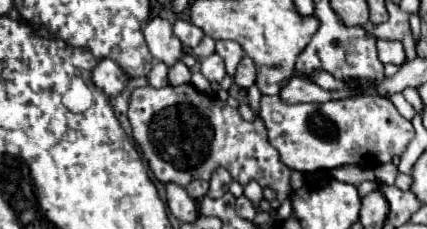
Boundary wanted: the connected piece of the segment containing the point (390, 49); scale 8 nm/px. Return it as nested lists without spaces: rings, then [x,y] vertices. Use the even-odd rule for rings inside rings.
[[[378,40],[378,58],[382,64],[402,64],[404,62],[404,48],[400,42],[392,40]]]

